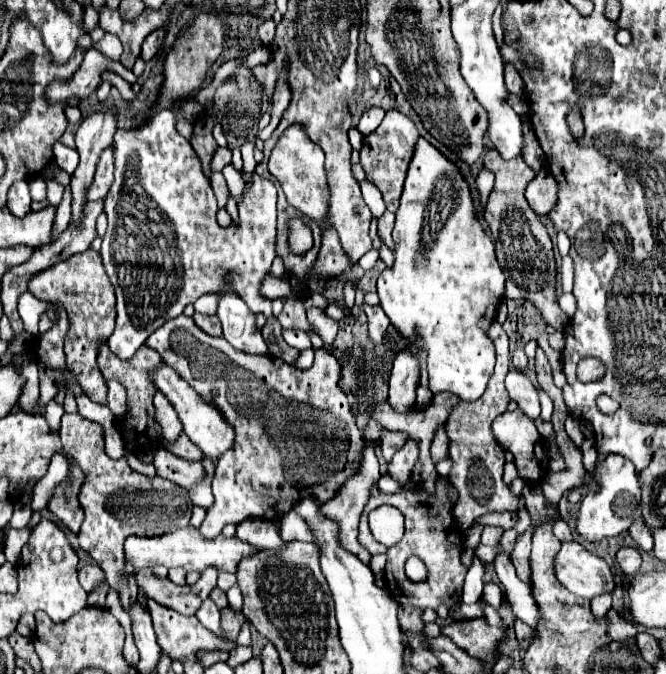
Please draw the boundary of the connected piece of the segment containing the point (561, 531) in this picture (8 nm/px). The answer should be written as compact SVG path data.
M557 521L557 523L553 525L553 533L555 533L555 537L557 537L561 543L575 539L575 533L571 531L571 527L569 527L565 521Z

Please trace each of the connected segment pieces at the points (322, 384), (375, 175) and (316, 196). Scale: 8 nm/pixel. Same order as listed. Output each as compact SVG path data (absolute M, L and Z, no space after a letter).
M179 315L159 327L145 341L149 349L155 349L165 365L175 369L207 403L215 405L227 423L235 429L235 445L231 451L221 455L213 477L213 505L207 509L207 517L199 527L203 537L217 537L227 523L241 523L245 519L281 519L287 515L299 491L315 493L319 503L331 501L335 493L345 485L347 477L359 469L363 455L363 433L359 431L355 417L351 415L349 397L339 387L341 365L339 361L317 349L315 363L307 371L299 371L293 365L283 363L271 355L247 355L233 349L223 337L211 337L203 333L191 317Z
M387 111L381 125L365 137L360 150L360 163L367 175L367 179L381 191L383 201L391 213L399 207L399 197L403 191L403 181L407 177L407 165L411 163L411 153L415 149L415 141L419 139L419 131L415 129L413 121L399 111Z
M301 125L289 127L269 157L269 173L279 181L289 205L299 209L305 217L319 221L321 225L325 221L327 201L329 201L329 189L327 189L323 163L325 163L323 151L307 137Z

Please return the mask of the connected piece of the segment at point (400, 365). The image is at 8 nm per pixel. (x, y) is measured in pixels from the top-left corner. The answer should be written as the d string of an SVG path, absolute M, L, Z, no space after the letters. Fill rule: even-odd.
M399 353L389 381L389 403L395 411L409 411L416 404L420 353Z

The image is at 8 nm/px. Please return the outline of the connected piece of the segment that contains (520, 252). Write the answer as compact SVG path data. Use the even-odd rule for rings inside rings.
M489 149L483 155L483 167L495 173L495 187L489 195L483 217L493 233L497 261L505 273L505 299L519 299L523 293L523 299L531 301L541 311L547 325L563 327L569 321L569 317L557 305L555 259L553 259L551 239L547 235L545 225L539 221L537 213L529 207L525 199L525 189L529 181L535 177L535 173L521 157L503 161L495 149ZM521 283L523 283L523 291L521 291Z

